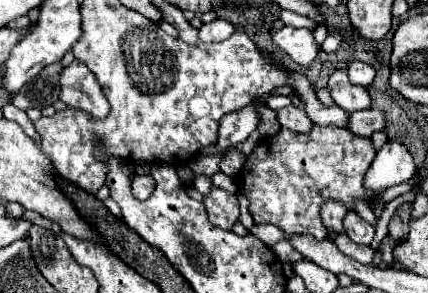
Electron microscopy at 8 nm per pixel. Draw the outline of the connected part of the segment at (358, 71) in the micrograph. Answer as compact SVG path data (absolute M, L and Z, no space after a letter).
M350 61L350 63L348 63L348 75L350 75L350 81L352 81L354 85L370 87L372 81L374 81L376 71L374 71L370 65L362 63L362 61Z

